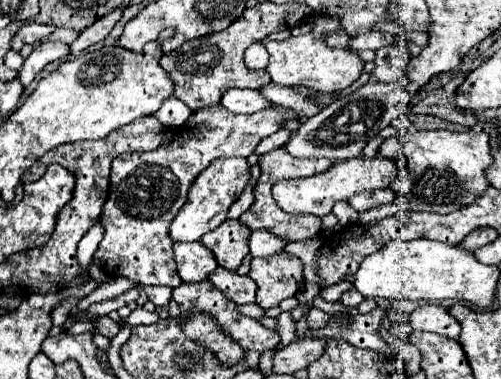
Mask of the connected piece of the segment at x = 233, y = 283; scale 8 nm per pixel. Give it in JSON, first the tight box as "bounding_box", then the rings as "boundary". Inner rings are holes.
{"bounding_box":[209,269,257,305],"boundary":[[[217,269],[215,273],[209,275],[209,281],[219,287],[229,299],[233,299],[237,305],[243,305],[243,303],[255,303],[255,291],[257,291],[257,285],[245,275],[237,275],[233,271],[227,271],[227,269]]]}

